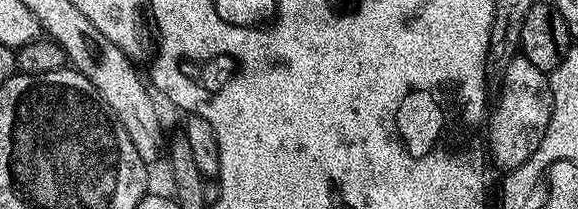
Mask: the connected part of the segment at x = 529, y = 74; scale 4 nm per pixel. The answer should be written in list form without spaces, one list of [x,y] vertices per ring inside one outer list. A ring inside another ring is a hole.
[[[516,54],[505,70],[499,88],[499,105],[489,116],[489,156],[504,173],[521,166],[541,146],[551,117],[551,82],[548,73],[537,70],[529,58]],[[500,87],[500,88],[499,88]],[[495,112],[495,113],[494,113]]]

